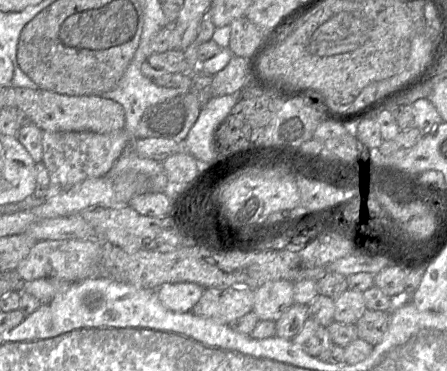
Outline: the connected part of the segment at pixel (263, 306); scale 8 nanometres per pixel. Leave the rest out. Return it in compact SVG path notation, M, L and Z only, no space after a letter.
M268 281L254 290L253 312L259 320L276 322L294 304L294 283Z

